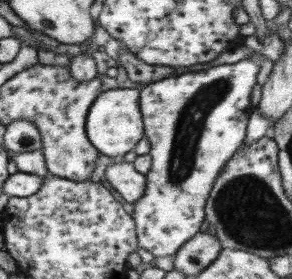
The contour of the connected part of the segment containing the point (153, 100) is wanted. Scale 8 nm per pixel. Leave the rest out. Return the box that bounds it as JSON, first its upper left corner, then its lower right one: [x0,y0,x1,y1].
[129,52,263,257]

